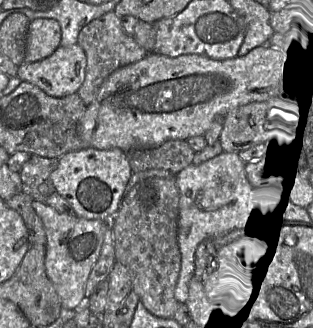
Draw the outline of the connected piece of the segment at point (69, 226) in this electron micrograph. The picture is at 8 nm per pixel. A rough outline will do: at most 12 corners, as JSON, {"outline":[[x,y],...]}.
{"outline":[[36,200],[46,274],[62,309],[78,309],[108,223]]}

